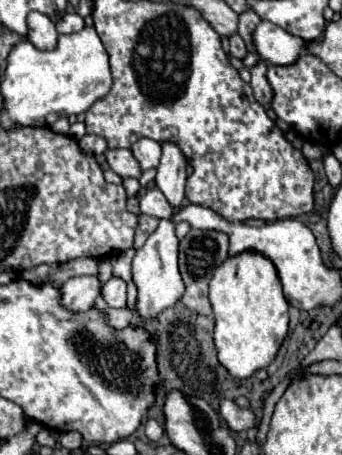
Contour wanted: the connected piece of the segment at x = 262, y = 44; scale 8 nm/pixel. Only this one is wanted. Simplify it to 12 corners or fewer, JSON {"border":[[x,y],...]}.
{"border":[[270,21],[256,27],[254,43],[272,65],[292,65],[306,49],[302,37]]}

